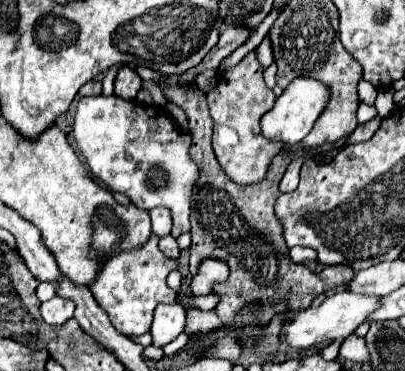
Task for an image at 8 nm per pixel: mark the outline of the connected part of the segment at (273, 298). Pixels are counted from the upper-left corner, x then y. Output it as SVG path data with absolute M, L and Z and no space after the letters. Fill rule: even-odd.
M228 24L224 26L224 31L220 33L219 42L208 56L182 75L168 76L164 82L158 82L162 88L164 96L168 102L178 104L190 120L190 134L192 134L192 146L190 146L190 158L196 162L200 176L192 188L192 214L190 214L190 224L192 224L192 244L190 244L190 274L198 272L198 266L208 260L216 258L230 268L230 276L226 282L214 284L214 294L220 296L220 302L216 306L216 314L224 322L224 326L234 326L238 328L240 324L234 324L234 316L248 304L258 304L258 310L254 310L254 322L256 326L266 326L274 314L288 310L300 310L308 308L312 300L334 288L336 284L346 284L352 280L354 272L352 268L344 266L324 266L320 274L312 272L304 264L296 264L290 260L290 250L284 242L284 230L280 220L274 214L274 202L280 196L278 184L282 180L282 174L286 172L288 164L292 162L292 154L284 148L280 154L274 156L272 164L268 166L268 172L262 182L252 184L252 186L238 186L234 184L224 170L220 168L210 138L212 138L212 118L208 112L206 104L206 94L202 90L196 90L196 76L200 72L208 69L217 69L220 62L234 52L248 40L248 30L237 26L237 24ZM182 84L188 84L192 90L184 90ZM286 300L286 302L280 302Z

